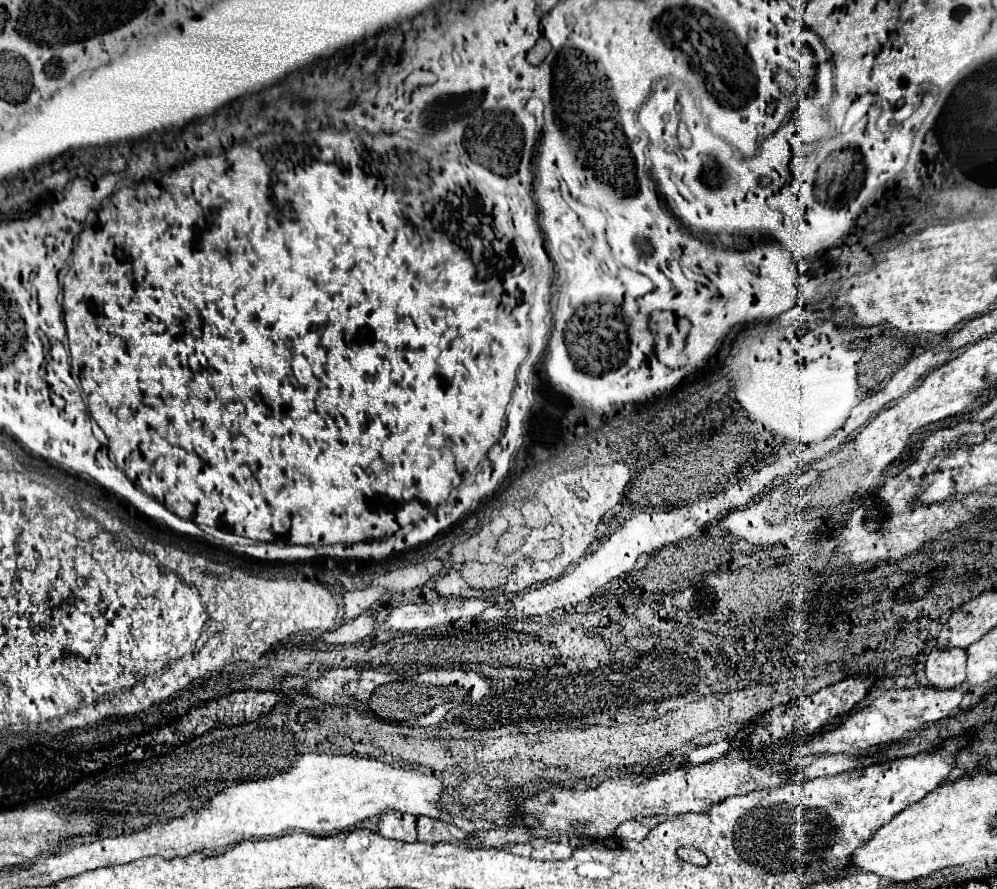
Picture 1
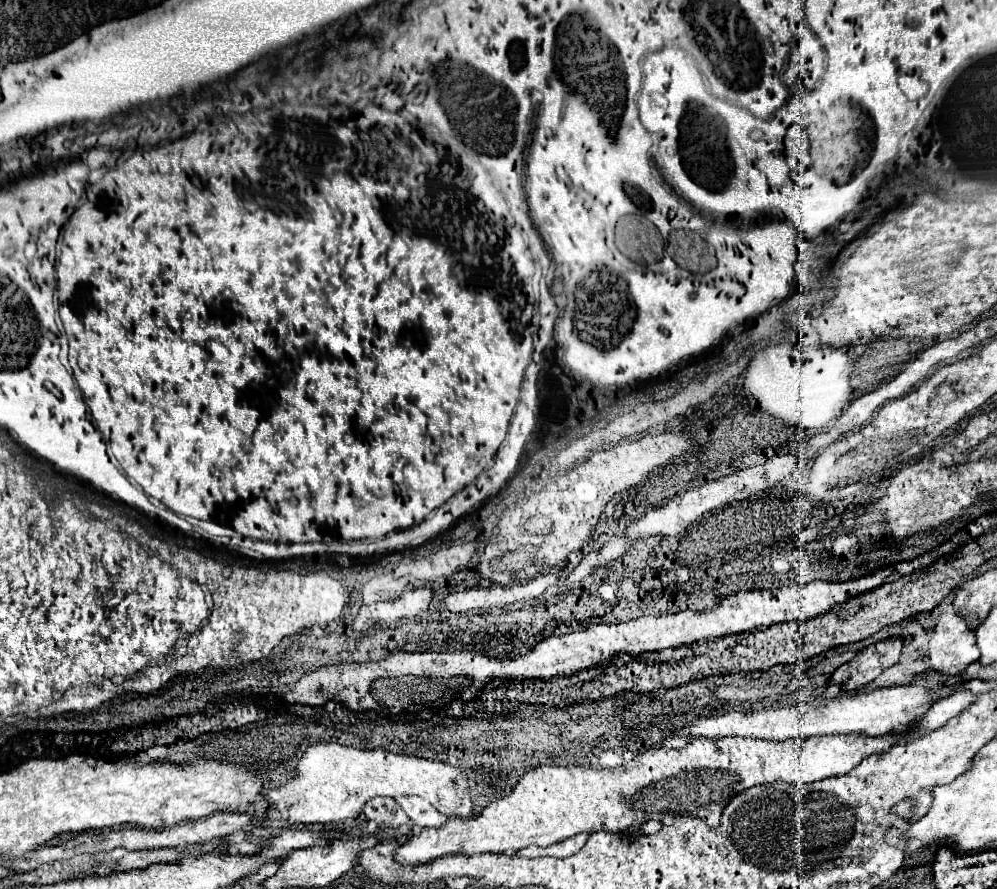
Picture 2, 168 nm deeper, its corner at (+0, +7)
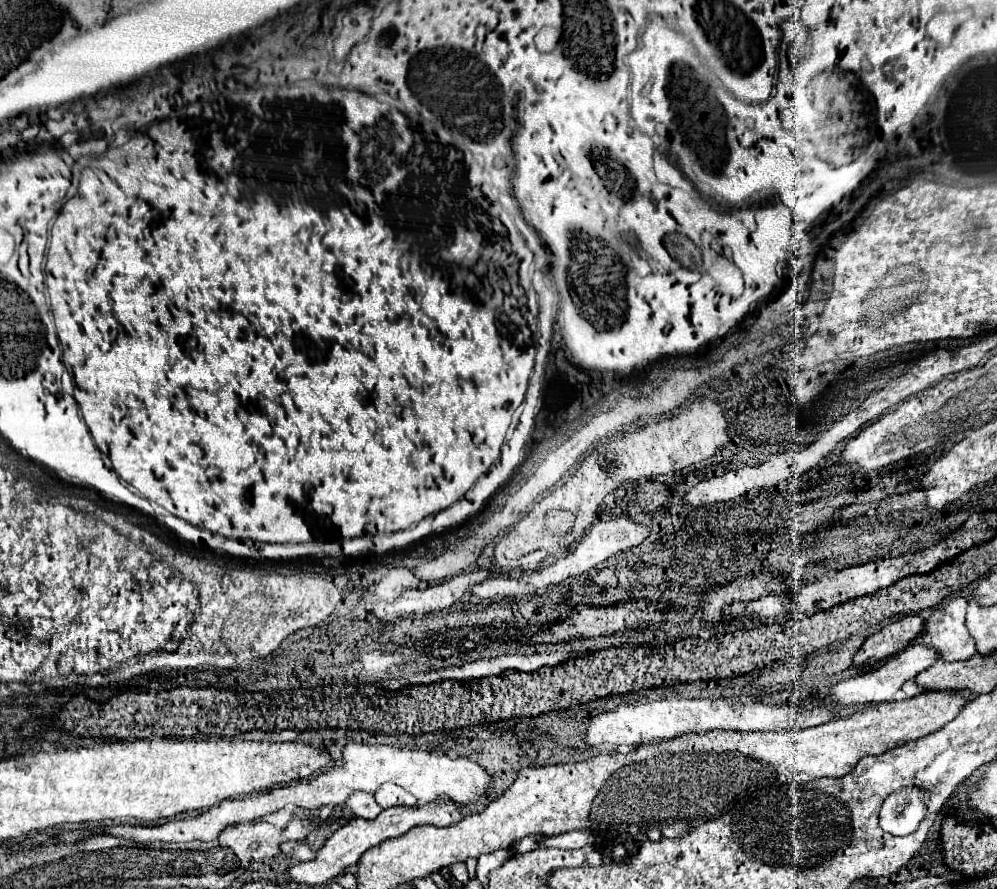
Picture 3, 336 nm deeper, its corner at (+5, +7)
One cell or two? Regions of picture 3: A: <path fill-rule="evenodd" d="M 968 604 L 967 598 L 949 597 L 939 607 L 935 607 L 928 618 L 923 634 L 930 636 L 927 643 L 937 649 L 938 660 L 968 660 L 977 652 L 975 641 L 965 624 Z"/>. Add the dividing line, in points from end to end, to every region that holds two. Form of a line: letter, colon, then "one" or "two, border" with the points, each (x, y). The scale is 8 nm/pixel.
A: one

